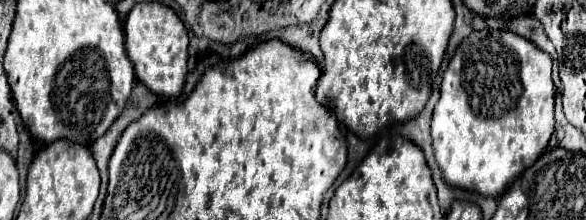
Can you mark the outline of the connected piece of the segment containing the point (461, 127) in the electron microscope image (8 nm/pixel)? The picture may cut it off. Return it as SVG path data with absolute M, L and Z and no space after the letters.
M475 31L455 51L431 121L435 159L447 185L499 197L549 143L553 133L551 57L509 31Z

